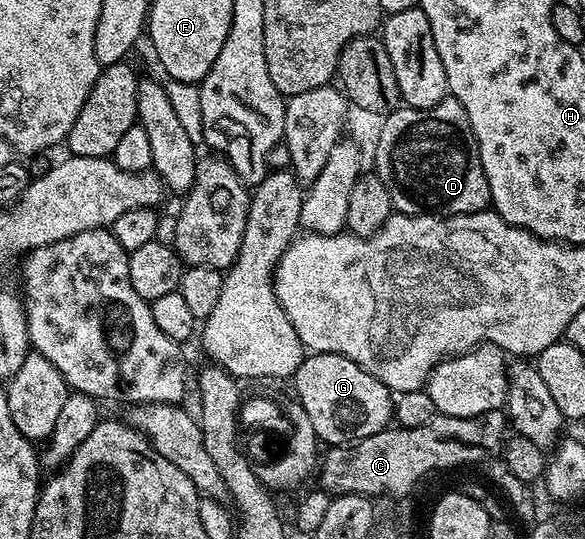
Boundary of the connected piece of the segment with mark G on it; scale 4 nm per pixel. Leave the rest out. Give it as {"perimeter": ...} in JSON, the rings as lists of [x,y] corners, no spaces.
{"perimeter":[[[333,353],[308,354],[303,364],[295,371],[294,383],[294,398],[298,399],[305,413],[309,413],[309,421],[313,421],[313,429],[320,440],[327,445],[350,445],[358,443],[360,439],[373,437],[378,431],[387,430],[395,414],[392,391],[384,383],[377,381],[377,377],[361,369],[361,365],[349,361],[349,357],[341,357]]]}

